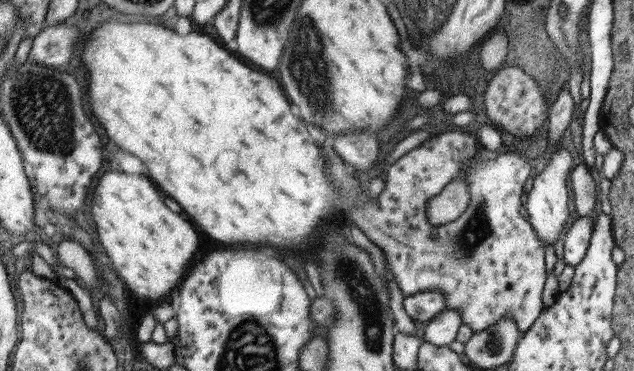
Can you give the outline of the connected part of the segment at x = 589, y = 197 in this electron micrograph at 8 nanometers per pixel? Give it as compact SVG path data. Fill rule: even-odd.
M577 167L569 172L568 182L571 184L569 188L571 188L571 196L573 196L577 216L589 217L593 226L596 219L593 212L595 212L595 204L597 204L593 176L590 176L587 168Z

